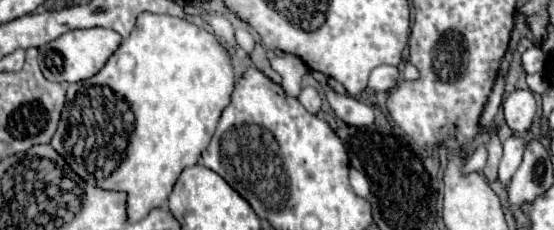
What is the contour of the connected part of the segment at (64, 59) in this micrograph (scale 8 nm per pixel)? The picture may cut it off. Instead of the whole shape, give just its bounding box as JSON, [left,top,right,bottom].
[38,27,122,83]

